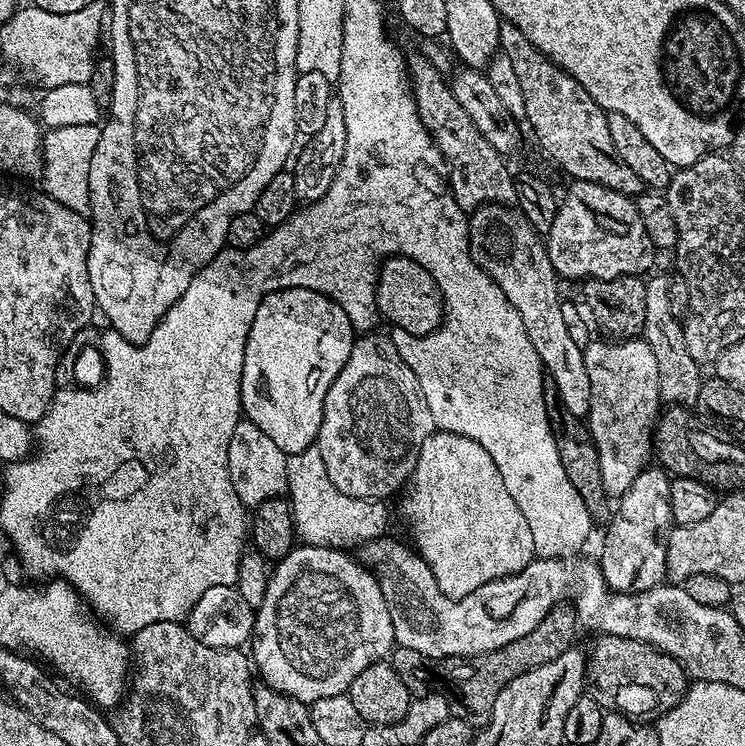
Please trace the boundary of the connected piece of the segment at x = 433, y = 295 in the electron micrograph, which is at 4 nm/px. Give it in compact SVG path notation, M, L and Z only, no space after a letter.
M389 256L376 277L376 307L379 315L389 320L389 325L415 336L425 336L436 331L444 318L444 295L421 264L405 256Z

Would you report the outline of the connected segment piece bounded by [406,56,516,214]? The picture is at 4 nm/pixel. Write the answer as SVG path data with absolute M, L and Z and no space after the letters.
M424 56L409 59L406 68L410 73L410 91L416 100L416 113L446 161L452 196L458 206L465 214L471 214L484 204L515 205L514 172L504 165L507 164L505 157L494 150L494 146L490 146L490 142L486 142L482 134L478 134L478 126L474 126L474 122L470 122L466 115L466 110L458 106L458 98L454 98L449 81L445 77L443 80L439 70Z

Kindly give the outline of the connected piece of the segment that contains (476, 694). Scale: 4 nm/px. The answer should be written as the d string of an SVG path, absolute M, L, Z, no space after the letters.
M561 602L542 618L542 622L538 622L538 626L534 626L534 630L530 630L530 634L522 634L522 638L514 638L514 642L483 652L481 656L451 656L436 661L426 654L418 654L418 650L396 646L390 653L390 663L403 680L416 679L424 684L428 676L436 675L435 687L446 698L449 713L479 730L490 722L494 702L504 687L518 678L518 674L526 674L526 670L534 670L534 666L546 666L546 662L554 662L558 654L566 654L566 650L577 643L576 628L576 609L571 603Z

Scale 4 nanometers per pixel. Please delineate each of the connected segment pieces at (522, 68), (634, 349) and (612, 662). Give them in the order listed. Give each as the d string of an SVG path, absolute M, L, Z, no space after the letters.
M501 23L499 51L504 52L510 62L514 62L514 74L518 78L518 86L522 86L522 102L526 102L526 124L532 127L541 150L568 178L594 182L598 186L621 192L623 196L639 196L642 185L638 174L634 174L634 170L630 170L630 166L626 166L626 162L619 160L612 151L612 143L608 137L608 113L598 106L598 102L594 102L594 98L590 98L590 94L586 94L586 90L582 90L580 83L570 74L566 74L566 70L559 68L549 56L542 54L542 50L538 50L534 42L530 42L530 38L526 38L526 34L522 34L522 30L518 30L518 26L513 24Z
M592 338L583 347L586 374L590 374L590 410L586 423L598 450L602 486L609 498L619 498L634 486L634 478L649 467L654 456L654 429L662 408L658 362L642 338L599 339Z
M604 634L598 640L586 656L586 684L590 695L605 710L615 709L633 718L659 718L682 702L690 687L690 677L670 654L625 636Z

